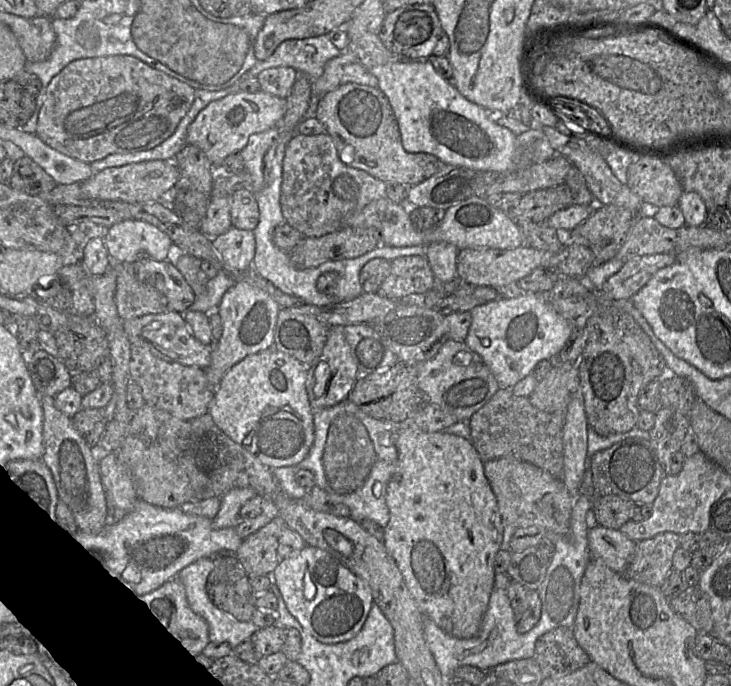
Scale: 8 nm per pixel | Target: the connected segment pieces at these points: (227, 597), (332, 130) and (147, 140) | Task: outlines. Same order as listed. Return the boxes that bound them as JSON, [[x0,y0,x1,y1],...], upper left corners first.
[[206,554,256,621],[315,82,444,186],[35,55,195,164]]

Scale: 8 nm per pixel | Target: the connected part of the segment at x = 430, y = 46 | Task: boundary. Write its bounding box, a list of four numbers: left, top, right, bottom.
[378,3,450,60]

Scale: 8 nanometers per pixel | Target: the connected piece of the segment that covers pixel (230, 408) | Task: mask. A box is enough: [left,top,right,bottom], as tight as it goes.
[208,347,314,469]

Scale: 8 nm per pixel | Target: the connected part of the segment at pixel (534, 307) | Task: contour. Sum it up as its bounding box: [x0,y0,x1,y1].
[464,294,572,388]

